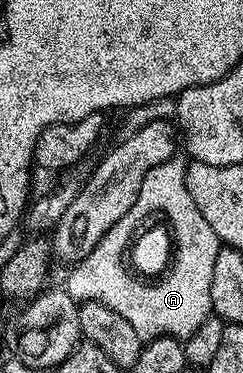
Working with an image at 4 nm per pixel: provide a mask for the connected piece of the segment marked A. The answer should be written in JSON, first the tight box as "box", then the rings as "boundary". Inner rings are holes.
{"box":[63,157,219,341],"boundary":[[[174,157],[163,161],[163,165],[155,165],[151,168],[147,177],[143,177],[143,189],[139,189],[139,197],[135,197],[135,205],[131,205],[131,209],[127,209],[127,213],[123,213],[123,217],[119,217],[119,221],[115,221],[115,225],[102,237],[99,245],[95,245],[95,249],[91,249],[91,253],[87,253],[87,257],[83,257],[83,261],[72,264],[70,271],[73,272],[70,273],[69,280],[63,283],[64,290],[68,291],[69,296],[76,299],[78,304],[102,303],[107,305],[107,309],[115,309],[115,313],[120,313],[135,328],[135,333],[139,333],[142,341],[157,339],[160,335],[170,335],[172,339],[184,341],[191,333],[195,333],[195,329],[199,329],[199,325],[203,325],[205,319],[210,318],[213,310],[211,272],[215,269],[219,240],[215,229],[211,229],[211,225],[207,225],[207,220],[203,218],[203,213],[199,213],[199,205],[195,205],[195,201],[191,201],[191,193],[187,193],[186,166],[186,160]],[[157,209],[167,211],[175,225],[179,255],[177,255],[177,261],[161,267],[159,271],[155,271],[151,275],[151,289],[149,289],[149,287],[139,285],[131,277],[127,277],[127,273],[119,267],[117,259],[123,249],[123,243],[127,239],[131,239],[129,229],[133,227],[135,217],[143,215],[147,211],[157,211]]]}

